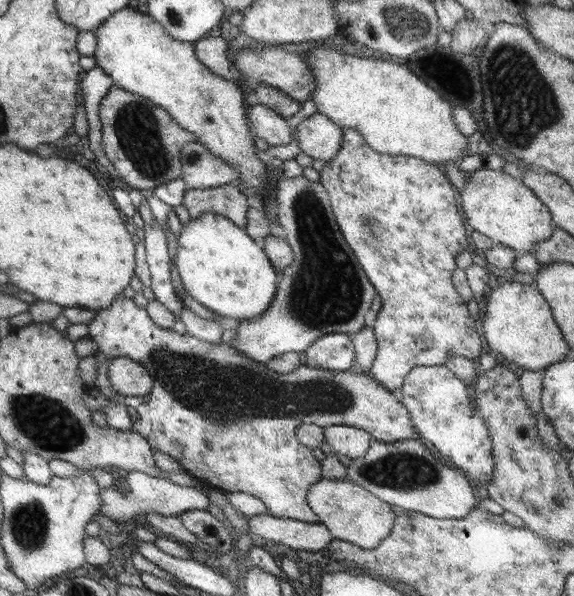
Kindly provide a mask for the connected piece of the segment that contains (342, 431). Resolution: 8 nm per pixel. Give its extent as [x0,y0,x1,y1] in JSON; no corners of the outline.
[324,425,372,459]

